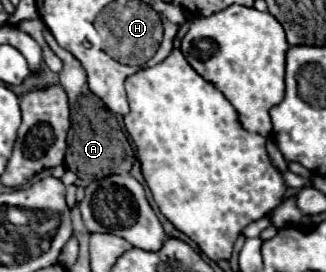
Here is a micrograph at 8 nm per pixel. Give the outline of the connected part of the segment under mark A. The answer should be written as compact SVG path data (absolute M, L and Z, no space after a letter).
M47 37L47 45L63 61L63 71L59 73L59 77L61 77L61 87L67 91L69 103L71 103L71 133L67 137L67 143L69 143L69 149L73 151L69 155L69 159L73 163L69 163L69 167L73 171L77 171L79 179L83 179L83 181L93 181L95 177L101 179L111 173L129 173L131 167L135 165L135 155L131 151L129 159L125 159L127 149L129 149L129 139L127 139L125 131L121 131L119 121L113 119L113 115L107 111L107 107L103 105L101 99L85 97L85 95L93 95L93 93L87 87L87 75L85 75L85 69L81 67L81 63L69 51L59 47L55 37Z

